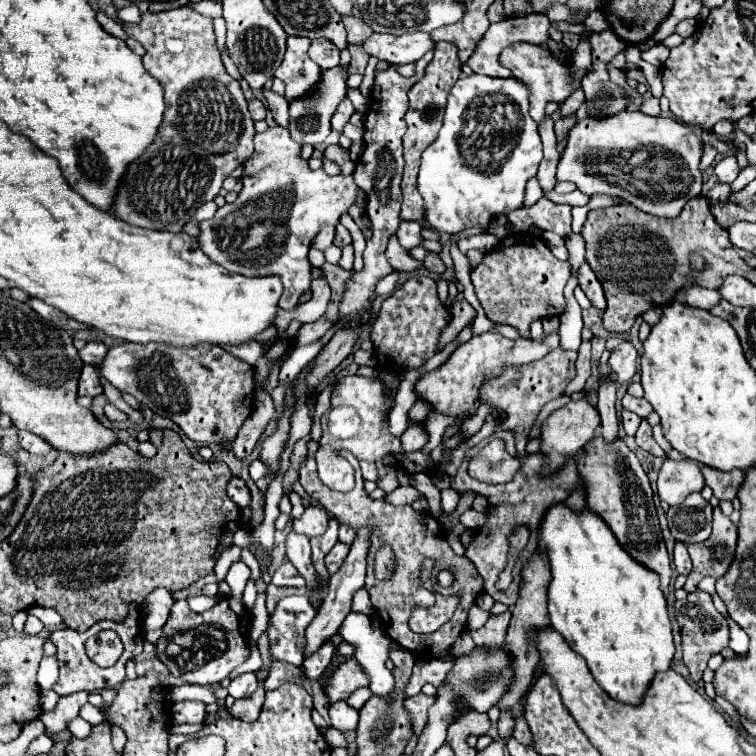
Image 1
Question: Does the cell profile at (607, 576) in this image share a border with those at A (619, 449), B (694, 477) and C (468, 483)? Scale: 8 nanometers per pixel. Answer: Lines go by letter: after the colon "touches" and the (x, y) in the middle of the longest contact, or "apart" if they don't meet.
A: touches (627, 552)
B: apart
C: touches (543, 519)

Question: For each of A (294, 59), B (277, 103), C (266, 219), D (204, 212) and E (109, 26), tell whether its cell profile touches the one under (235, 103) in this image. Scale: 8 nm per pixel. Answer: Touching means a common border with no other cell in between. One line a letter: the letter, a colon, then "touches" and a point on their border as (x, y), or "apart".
A: apart
B: apart
C: touches (252, 150)
D: touches (199, 206)
E: touches (124, 30)

